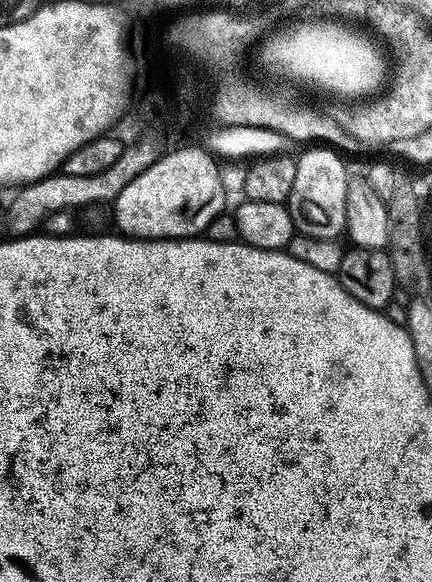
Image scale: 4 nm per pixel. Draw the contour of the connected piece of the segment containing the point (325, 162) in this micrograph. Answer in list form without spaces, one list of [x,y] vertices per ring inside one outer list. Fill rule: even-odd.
[[[308,149],[296,157],[294,167],[294,185],[290,187],[287,199],[288,214],[292,220],[293,230],[301,237],[312,237],[315,241],[330,241],[345,232],[346,207],[348,206],[348,173],[344,170],[344,161],[332,149]]]

